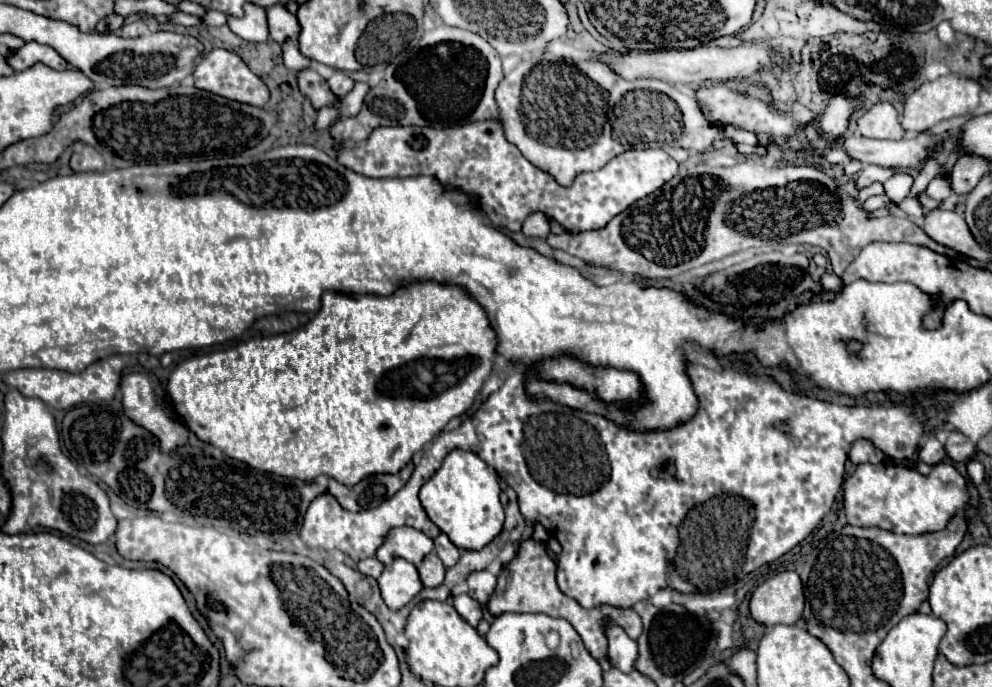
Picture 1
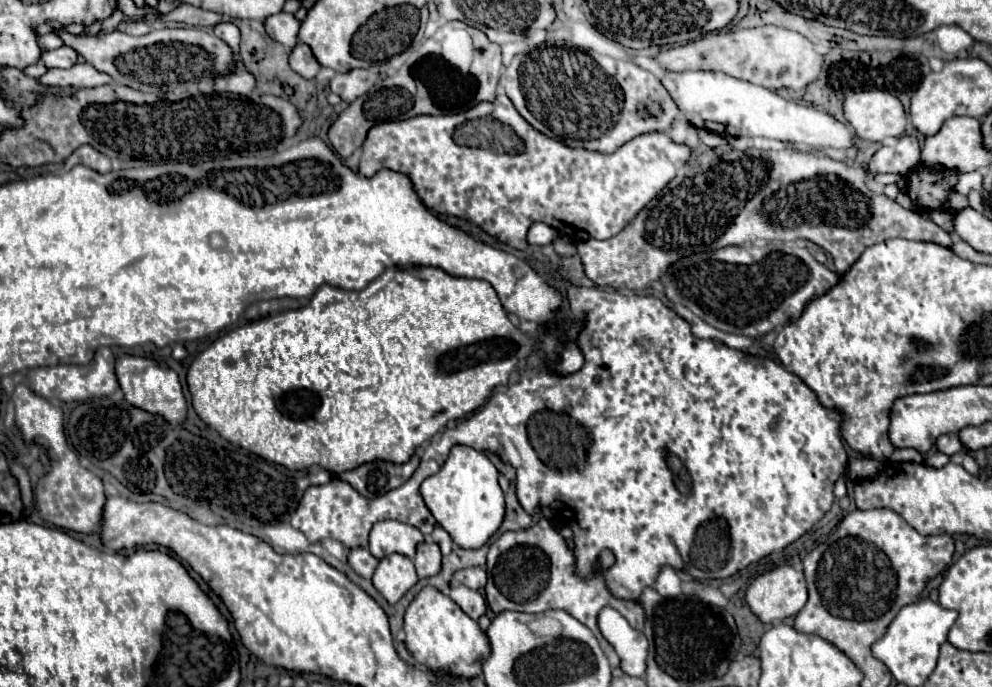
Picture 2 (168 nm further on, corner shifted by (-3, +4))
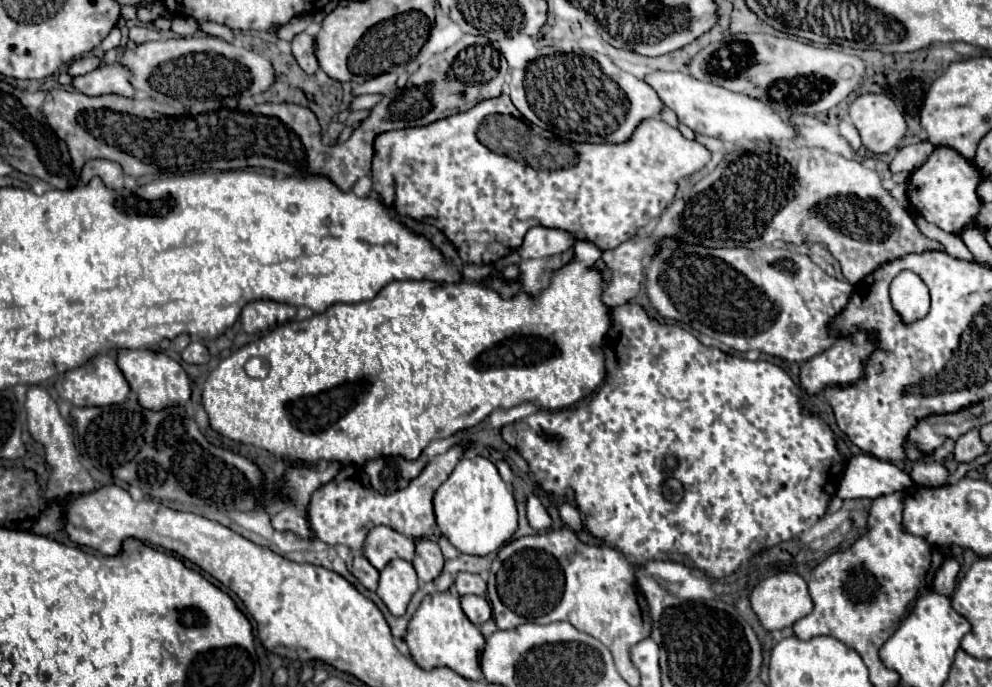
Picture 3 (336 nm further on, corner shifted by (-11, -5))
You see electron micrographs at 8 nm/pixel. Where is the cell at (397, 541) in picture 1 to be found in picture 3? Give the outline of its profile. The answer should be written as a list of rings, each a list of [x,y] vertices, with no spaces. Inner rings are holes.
[[[378,526],[378,528],[372,528],[370,536],[366,538],[364,556],[378,570],[382,570],[394,558],[412,562],[414,552],[416,552],[416,542],[412,538],[406,538],[400,532],[394,532],[392,528]]]

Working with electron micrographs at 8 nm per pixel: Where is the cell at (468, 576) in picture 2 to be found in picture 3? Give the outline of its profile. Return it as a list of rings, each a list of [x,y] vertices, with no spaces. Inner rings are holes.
[[[460,572],[456,576],[454,582],[456,590],[460,596],[464,594],[476,594],[476,596],[484,596],[486,594],[486,582],[478,576],[478,574],[468,574],[468,572]]]

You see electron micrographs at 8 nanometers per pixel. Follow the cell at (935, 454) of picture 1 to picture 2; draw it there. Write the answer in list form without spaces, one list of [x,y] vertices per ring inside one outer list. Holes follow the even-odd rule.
[[[948,433],[948,435],[938,437],[936,447],[938,447],[940,453],[946,453],[946,455],[954,455],[954,453],[962,451],[962,443],[960,443],[958,433]]]

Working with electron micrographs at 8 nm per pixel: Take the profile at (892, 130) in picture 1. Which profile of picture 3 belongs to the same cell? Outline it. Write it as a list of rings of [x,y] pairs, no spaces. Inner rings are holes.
[[[862,94],[850,104],[850,120],[860,132],[862,144],[872,154],[886,154],[898,146],[908,126],[894,104],[884,94]]]

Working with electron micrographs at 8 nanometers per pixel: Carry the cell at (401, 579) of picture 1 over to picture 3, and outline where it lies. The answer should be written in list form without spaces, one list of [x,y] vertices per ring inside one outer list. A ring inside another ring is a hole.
[[[390,560],[380,572],[380,582],[376,594],[388,606],[394,616],[402,616],[412,594],[418,590],[418,576],[414,566],[406,560]]]

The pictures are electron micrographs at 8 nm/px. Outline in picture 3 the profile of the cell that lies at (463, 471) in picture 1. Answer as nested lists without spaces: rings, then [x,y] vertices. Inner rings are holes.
[[[462,458],[450,478],[434,494],[434,514],[440,532],[464,554],[486,556],[508,542],[518,526],[514,496],[498,468],[482,458]]]

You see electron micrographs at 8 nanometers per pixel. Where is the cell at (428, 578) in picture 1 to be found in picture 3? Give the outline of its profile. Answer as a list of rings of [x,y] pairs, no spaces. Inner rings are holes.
[[[428,538],[418,540],[416,542],[416,558],[412,564],[422,582],[436,580],[444,568],[444,556],[440,552],[440,546]]]

